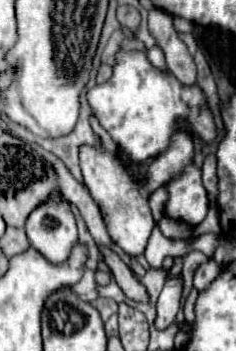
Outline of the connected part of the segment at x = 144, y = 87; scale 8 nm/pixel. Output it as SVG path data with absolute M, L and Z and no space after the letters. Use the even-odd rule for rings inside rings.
M121 50L117 54L113 76L105 84L95 86L87 98L101 126L135 162L143 162L145 158L161 154L167 148L177 118L183 120L181 124L187 132L197 132L201 140L215 138L213 114L203 106L201 90L197 86L183 86L171 72L163 74L155 70L143 52Z

